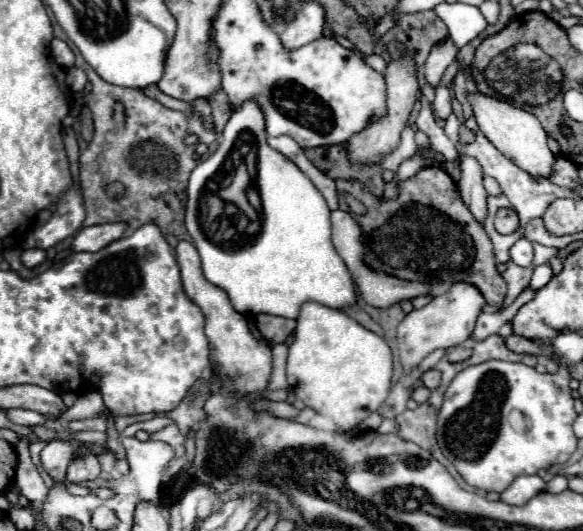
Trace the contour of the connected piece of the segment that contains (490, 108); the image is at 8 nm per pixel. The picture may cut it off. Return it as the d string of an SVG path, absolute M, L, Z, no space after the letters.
M480 91L466 93L466 97L468 97L468 103L470 103L472 111L474 111L474 117L478 121L480 131L488 137L488 141L502 155L506 155L510 161L514 161L520 169L524 169L530 175L542 175L542 177L550 175L554 153L548 149L546 133L544 133L540 121L532 113L528 113L524 109L518 109L518 107L506 103L506 101L484 95Z

